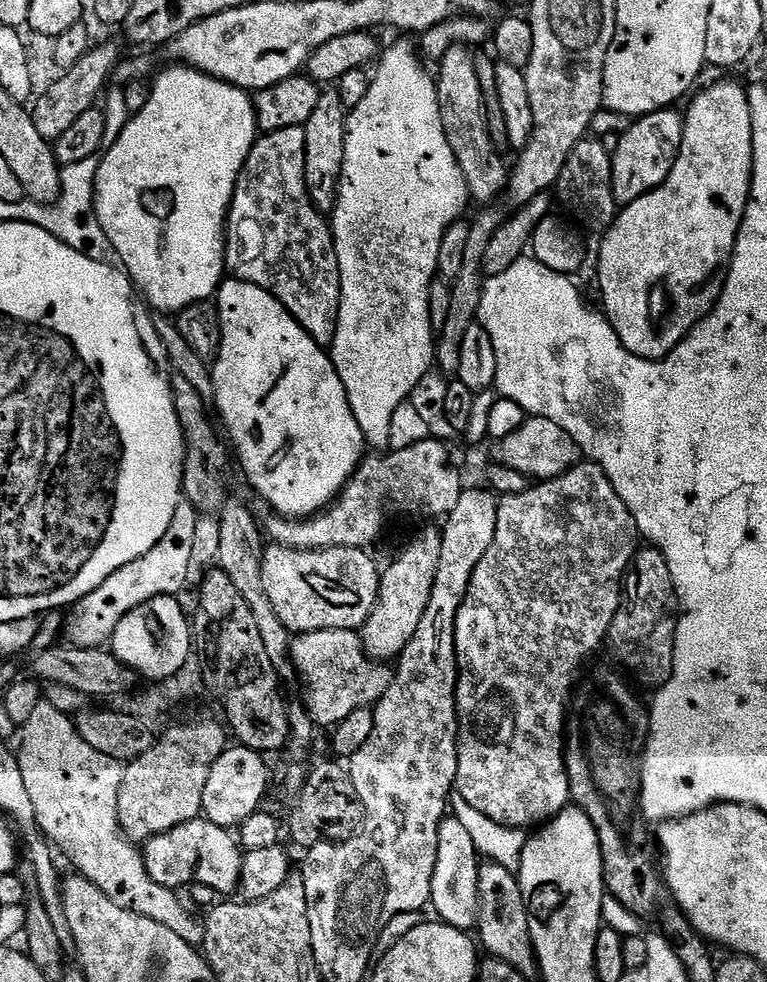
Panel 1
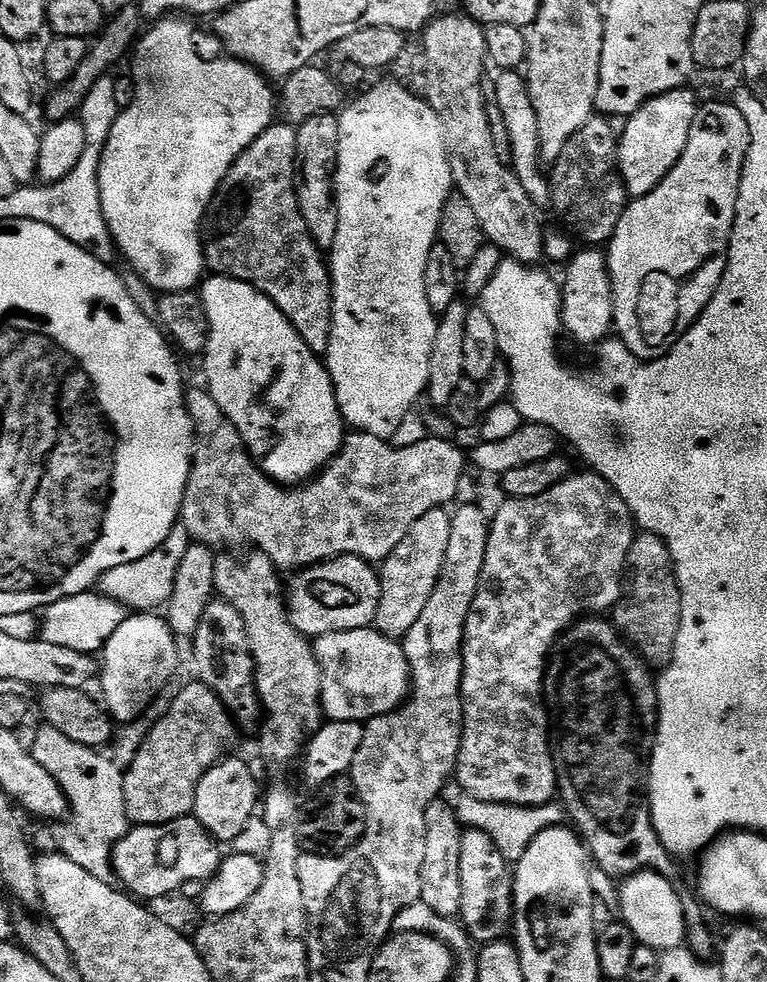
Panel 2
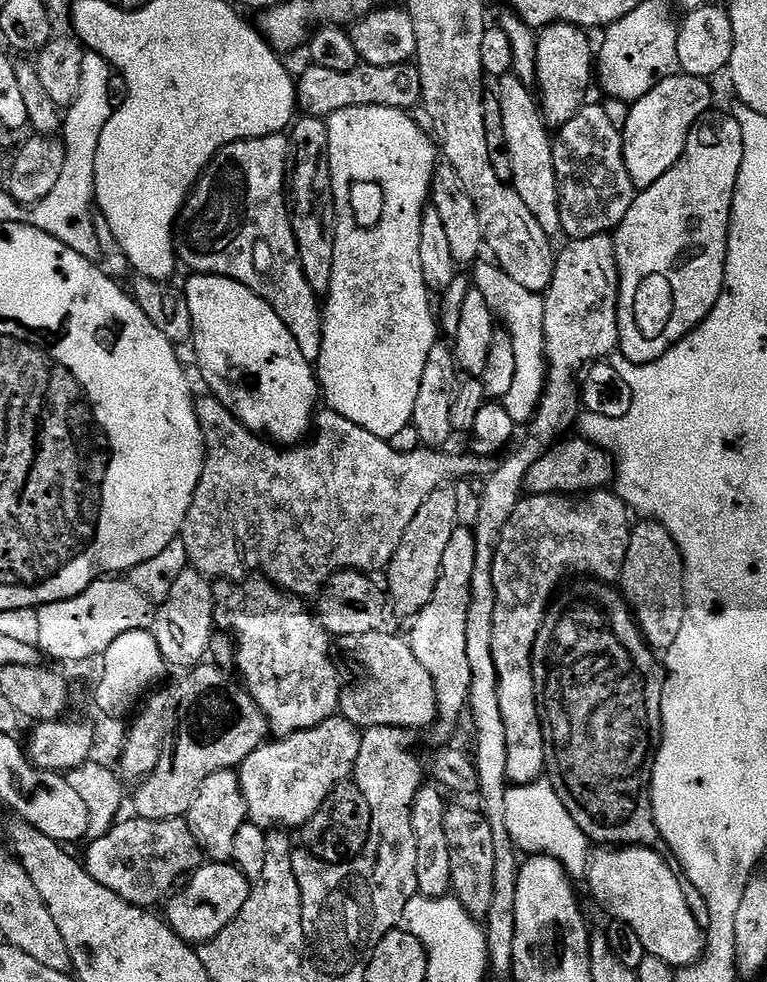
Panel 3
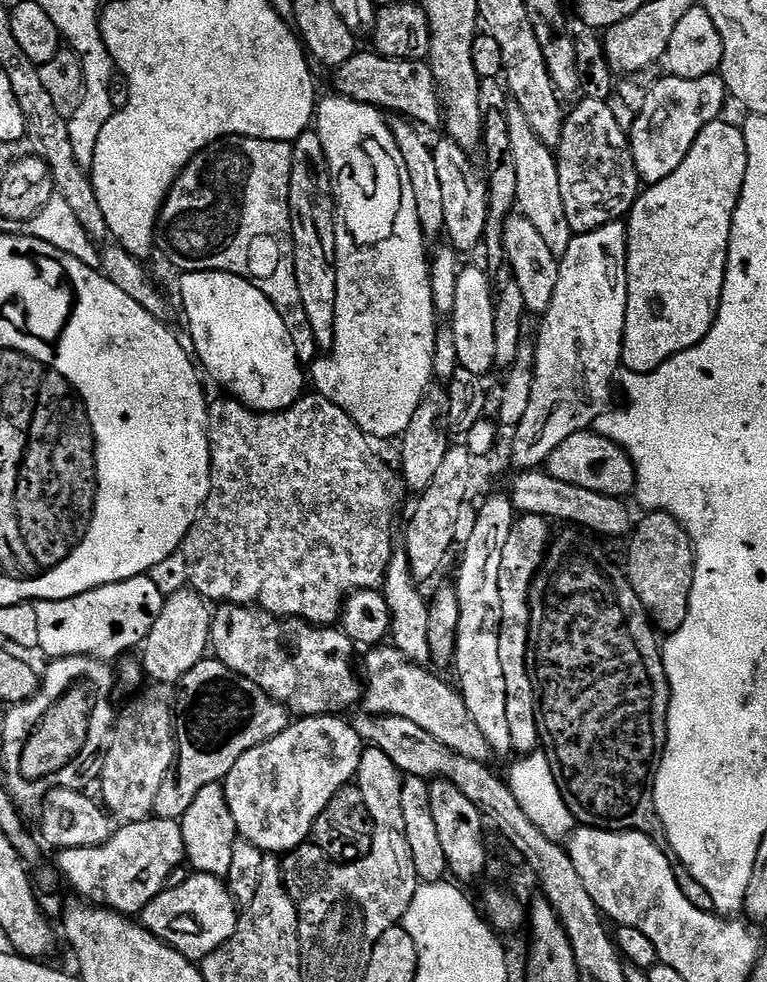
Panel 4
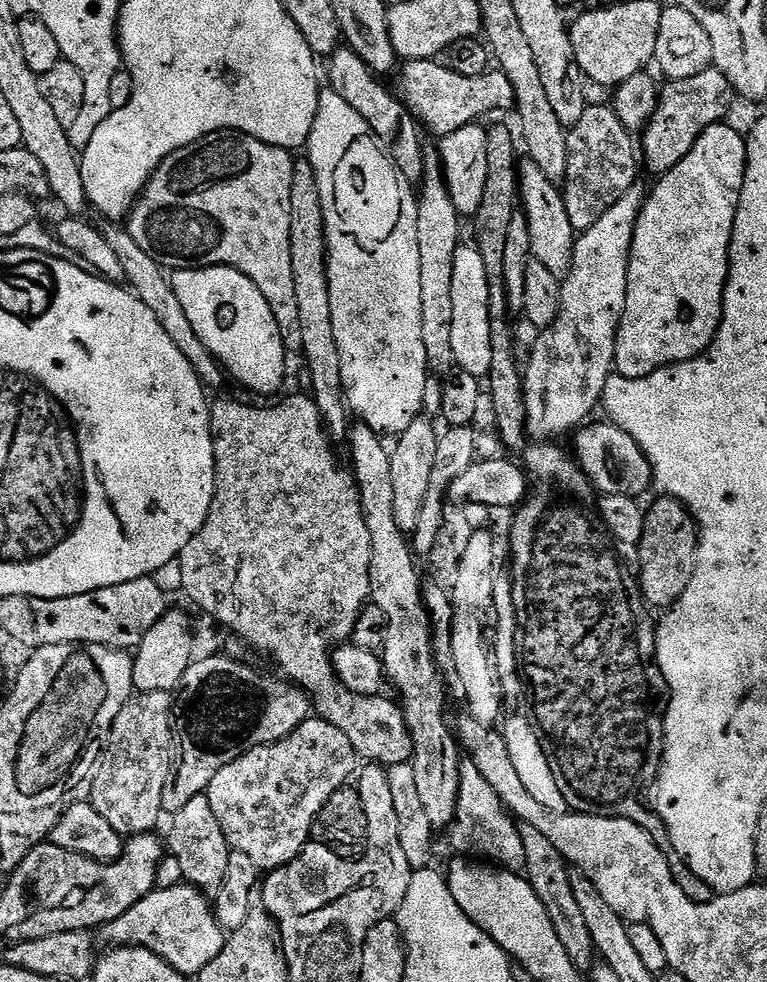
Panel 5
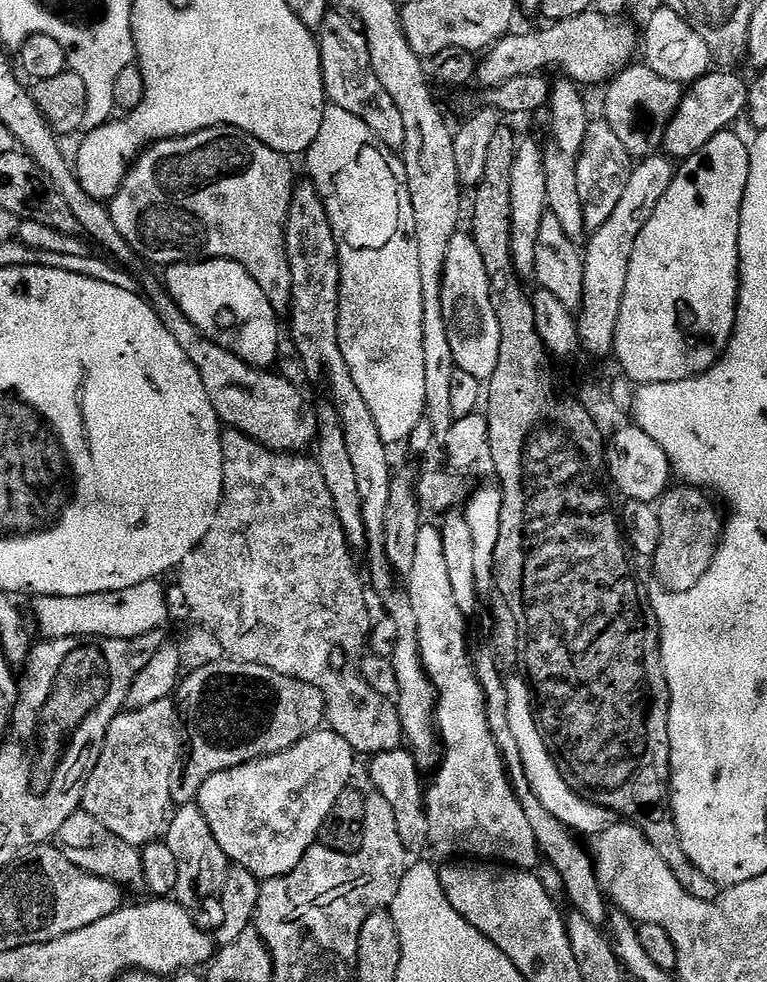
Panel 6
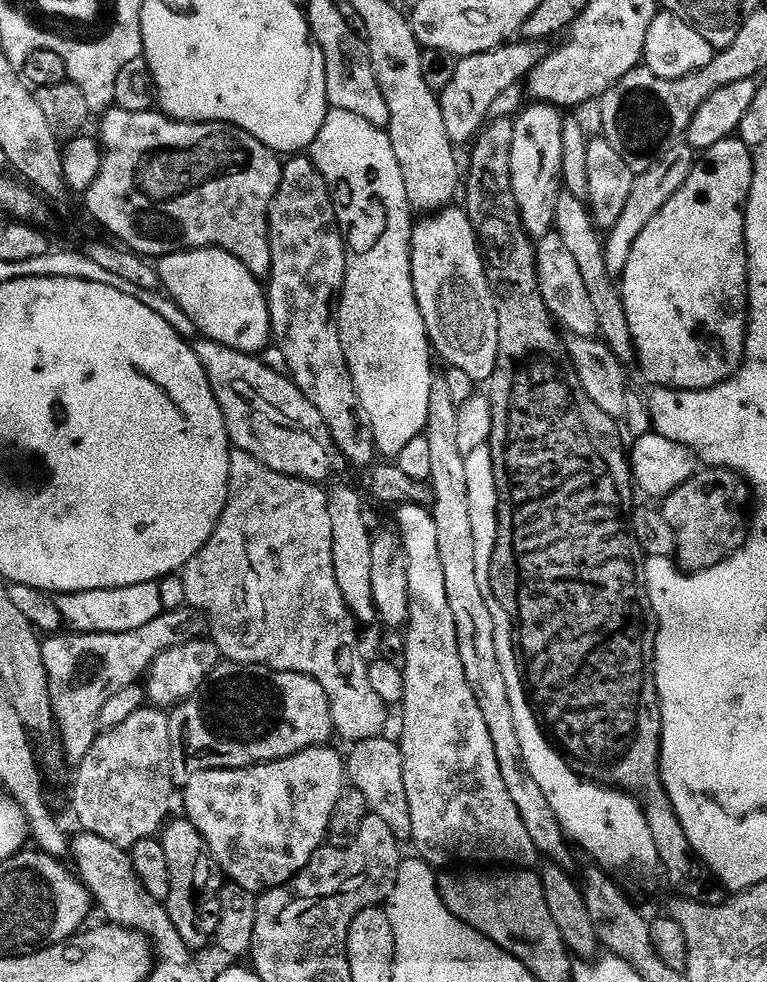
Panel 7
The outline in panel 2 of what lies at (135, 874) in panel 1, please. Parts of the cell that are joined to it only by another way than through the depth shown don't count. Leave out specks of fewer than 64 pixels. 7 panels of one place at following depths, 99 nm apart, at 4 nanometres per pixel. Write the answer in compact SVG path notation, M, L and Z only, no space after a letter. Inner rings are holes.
M40 726L40 729L36 732L36 737L30 740L30 751L32 757L38 762L38 766L42 766L42 770L46 770L54 778L54 782L58 782L58 786L62 788L66 798L68 799L69 813L67 817L55 825L56 828L52 832L52 840L54 843L55 851L59 852L60 855L70 858L70 862L74 862L77 866L82 866L82 870L88 871L90 874L94 874L94 878L98 878L102 882L112 884L114 880L114 873L112 871L112 852L116 849L116 843L119 842L125 834L128 833L130 827L130 821L126 814L126 798L124 797L124 772L121 769L116 769L110 761L107 760L103 755L103 751L95 748L87 748L82 746L78 742L74 742L70 738L66 738L66 734L62 734L62 730L54 730L47 726Z

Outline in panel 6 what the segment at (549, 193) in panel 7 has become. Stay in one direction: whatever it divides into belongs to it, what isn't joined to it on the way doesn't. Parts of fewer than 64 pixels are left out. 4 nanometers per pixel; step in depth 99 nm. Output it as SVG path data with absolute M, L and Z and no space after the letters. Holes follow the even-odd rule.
M528 140L519 145L514 158L514 174L510 174L510 224L512 226L512 257L516 266L516 272L521 279L528 280L534 276L536 263L535 256L538 255L538 234L542 234L542 222L548 213L548 199L546 198L546 166L544 158L546 152L539 148L534 141Z

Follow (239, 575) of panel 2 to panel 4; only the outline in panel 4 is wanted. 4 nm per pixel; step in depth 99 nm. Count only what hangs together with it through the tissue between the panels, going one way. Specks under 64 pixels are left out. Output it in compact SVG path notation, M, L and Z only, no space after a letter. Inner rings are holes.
M224 602L217 608L220 609L212 612L210 637L210 648L215 659L222 661L230 671L242 674L242 678L250 678L254 686L266 690L266 694L283 704L293 717L344 714L351 704L361 703L362 680L352 673L354 642L339 627L317 626L306 620L272 616L263 608L246 604Z

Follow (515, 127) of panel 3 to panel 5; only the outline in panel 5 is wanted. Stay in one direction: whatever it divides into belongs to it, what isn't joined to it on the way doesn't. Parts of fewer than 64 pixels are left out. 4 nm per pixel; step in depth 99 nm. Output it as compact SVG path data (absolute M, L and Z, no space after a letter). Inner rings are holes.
M531 159L520 164L520 198L523 211L528 217L530 230L530 246L535 261L546 270L550 270L561 280L568 276L572 268L574 249L576 249L577 230L571 225L570 215L566 210L563 191Z

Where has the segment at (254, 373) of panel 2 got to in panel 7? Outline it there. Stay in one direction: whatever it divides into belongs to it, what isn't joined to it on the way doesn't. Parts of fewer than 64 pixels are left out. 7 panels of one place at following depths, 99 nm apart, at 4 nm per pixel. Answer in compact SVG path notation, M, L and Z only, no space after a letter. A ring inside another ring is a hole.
M194 248L190 252L175 252L169 256L161 256L158 260L160 283L187 314L197 327L199 335L205 340L213 340L227 348L239 352L260 354L268 348L272 340L272 319L268 309L268 298L261 281L250 274L246 266L238 258L220 248Z

